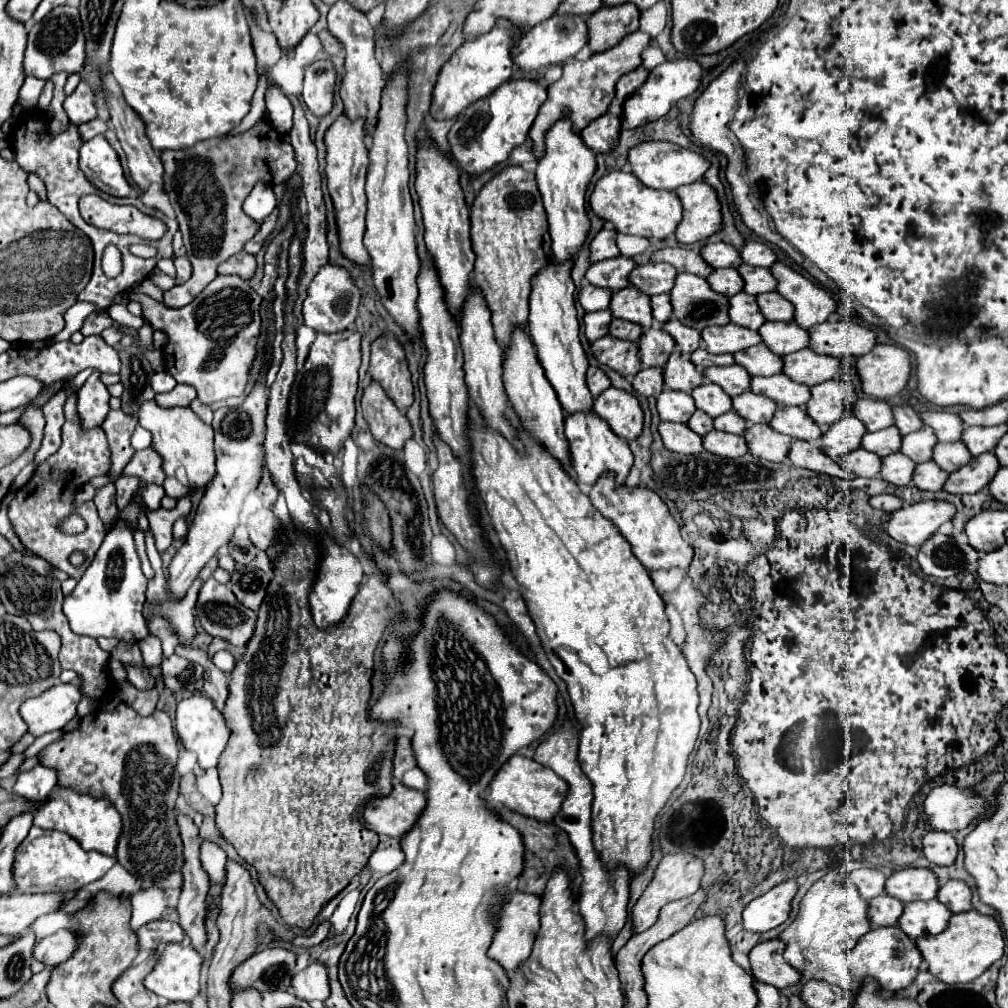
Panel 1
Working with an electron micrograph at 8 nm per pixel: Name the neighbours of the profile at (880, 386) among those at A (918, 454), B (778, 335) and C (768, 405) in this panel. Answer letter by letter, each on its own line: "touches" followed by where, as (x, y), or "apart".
A: apart
B: apart
C: apart

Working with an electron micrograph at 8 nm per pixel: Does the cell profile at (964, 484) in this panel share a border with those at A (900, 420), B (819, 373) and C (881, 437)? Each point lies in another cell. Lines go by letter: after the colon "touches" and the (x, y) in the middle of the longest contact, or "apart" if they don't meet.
A: apart
B: apart
C: apart

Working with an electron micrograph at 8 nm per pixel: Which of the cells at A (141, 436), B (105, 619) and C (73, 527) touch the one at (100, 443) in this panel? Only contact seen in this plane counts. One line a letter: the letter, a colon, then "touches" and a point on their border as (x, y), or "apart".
A: apart
B: touches (93, 556)
C: touches (67, 532)

